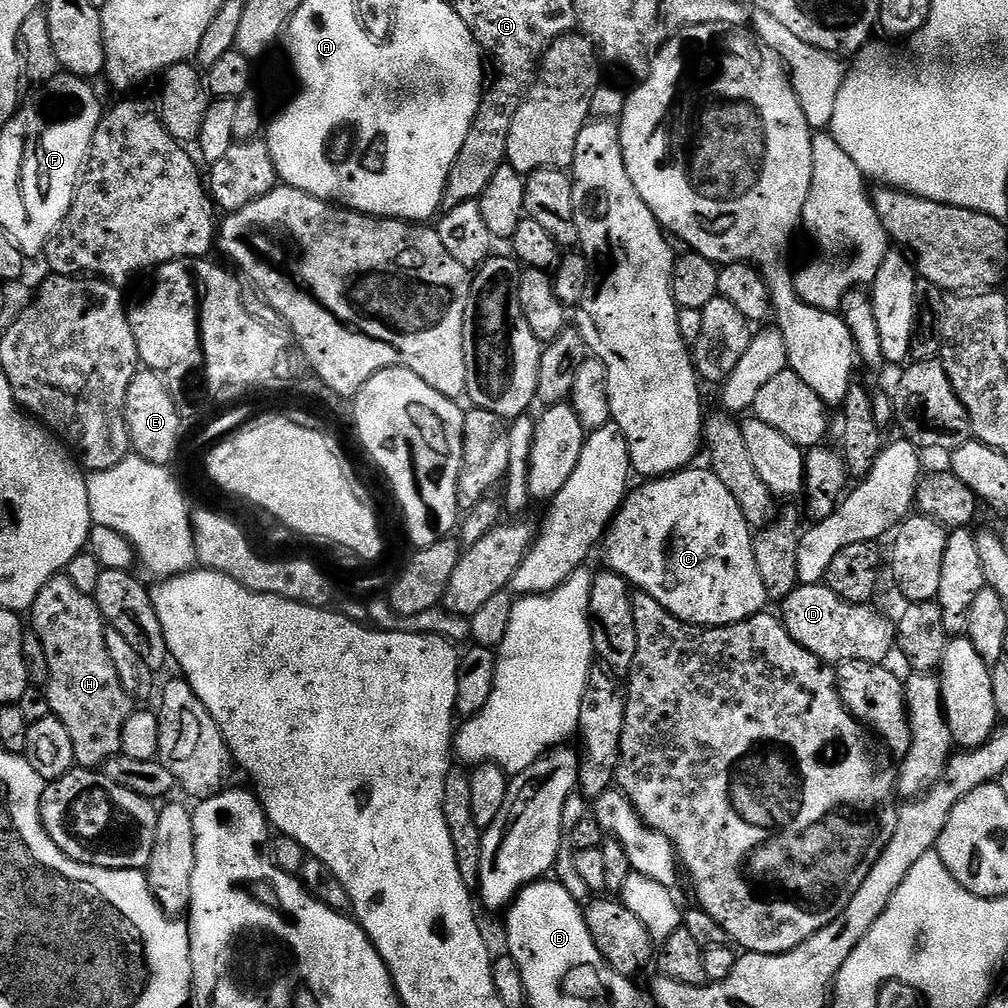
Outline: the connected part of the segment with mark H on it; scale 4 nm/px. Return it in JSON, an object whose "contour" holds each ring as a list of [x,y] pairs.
{"contour":[[[59,574],[38,591],[30,615],[31,631],[41,639],[50,668],[46,693],[51,715],[60,719],[70,733],[76,764],[99,769],[121,755],[122,734],[134,711],[134,700],[123,688],[110,660],[104,615],[98,610],[96,597],[82,594],[67,574]]]}

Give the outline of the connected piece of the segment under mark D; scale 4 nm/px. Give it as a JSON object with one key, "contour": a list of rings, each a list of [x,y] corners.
{"contour":[[[827,583],[800,584],[782,602],[782,619],[790,638],[829,666],[850,662],[884,664],[897,647],[896,625],[872,608],[871,603],[855,604],[830,590]]]}

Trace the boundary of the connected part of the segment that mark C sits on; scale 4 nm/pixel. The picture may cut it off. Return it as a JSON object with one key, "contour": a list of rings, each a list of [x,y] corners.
{"contour":[[[689,466],[683,472],[673,472],[670,476],[649,479],[641,488],[633,487],[628,492],[618,513],[611,522],[611,527],[606,533],[606,544],[608,542],[608,564],[607,567],[617,572],[629,585],[635,586],[639,591],[650,594],[670,614],[688,624],[699,624],[705,628],[720,628],[724,624],[737,624],[743,620],[749,620],[751,616],[761,615],[765,611],[764,604],[769,603],[766,590],[762,586],[762,578],[758,578],[758,566],[754,562],[754,550],[752,542],[754,539],[753,529],[748,527],[746,518],[742,518],[742,510],[738,510],[738,502],[734,502],[734,494],[722,486],[720,479],[716,477],[707,467],[696,468]]]}

